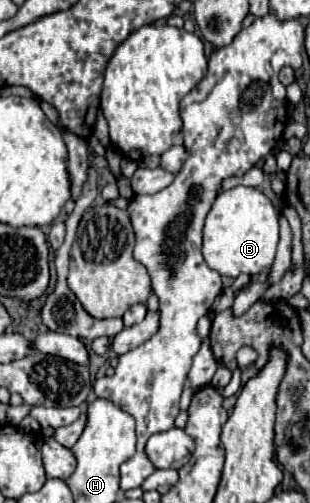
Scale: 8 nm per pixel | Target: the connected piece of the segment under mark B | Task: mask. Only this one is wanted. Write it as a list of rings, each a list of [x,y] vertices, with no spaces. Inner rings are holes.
[[[235,186],[217,196],[205,218],[203,228],[203,258],[209,268],[221,276],[237,278],[239,274],[265,274],[275,258],[279,244],[279,218],[273,202],[259,190]]]

